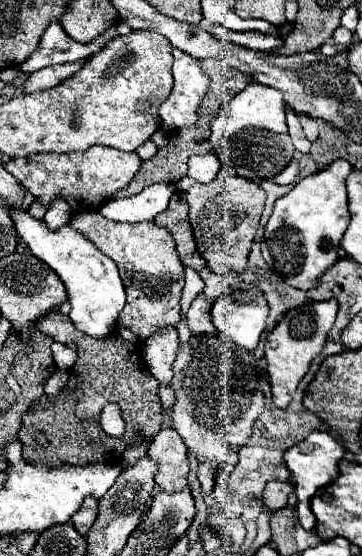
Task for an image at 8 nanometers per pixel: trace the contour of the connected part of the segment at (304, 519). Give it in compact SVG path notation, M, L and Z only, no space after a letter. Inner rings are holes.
M313 430L303 442L291 446L283 460L285 460L285 466L287 470L291 472L291 480L293 480L293 486L295 486L295 496L297 496L297 518L299 518L299 524L305 528L305 530L313 530L315 528L315 514L311 512L311 498L323 490L325 486L329 486L335 476L337 476L337 470L339 470L339 460L343 458L345 454L345 448L329 434L329 432L319 432L319 430Z

